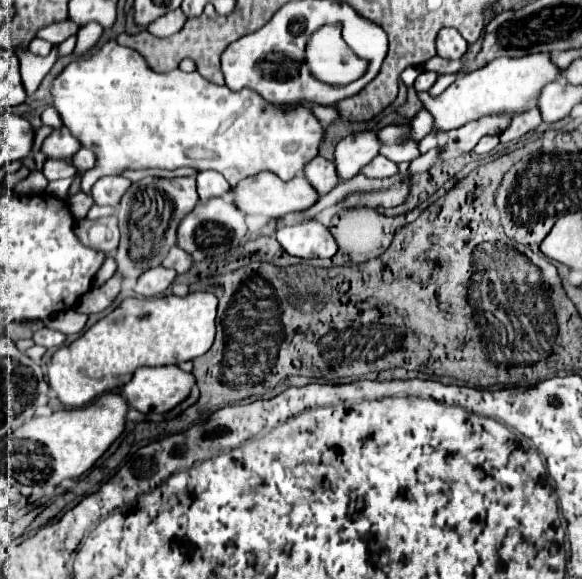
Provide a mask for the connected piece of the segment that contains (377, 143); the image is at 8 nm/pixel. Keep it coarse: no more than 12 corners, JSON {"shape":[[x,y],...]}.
{"shape":[[375,131],[351,133],[335,149],[341,179],[357,175],[383,143]]}

